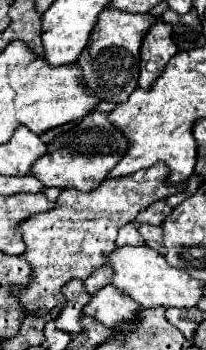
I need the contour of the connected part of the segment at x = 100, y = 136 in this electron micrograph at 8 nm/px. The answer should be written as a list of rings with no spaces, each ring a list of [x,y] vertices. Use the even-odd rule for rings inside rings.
[[[92,111],[92,115],[86,115],[80,125],[58,135],[48,145],[48,153],[34,163],[32,175],[46,187],[76,187],[80,191],[94,191],[98,183],[102,183],[106,175],[116,167],[116,163],[126,155],[128,149],[130,141],[120,133],[118,127],[112,125],[108,113]]]

